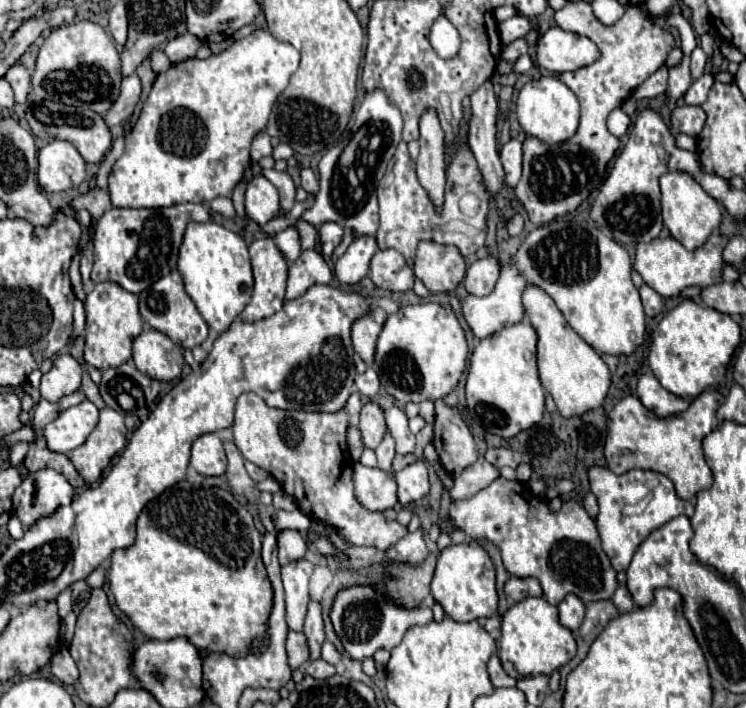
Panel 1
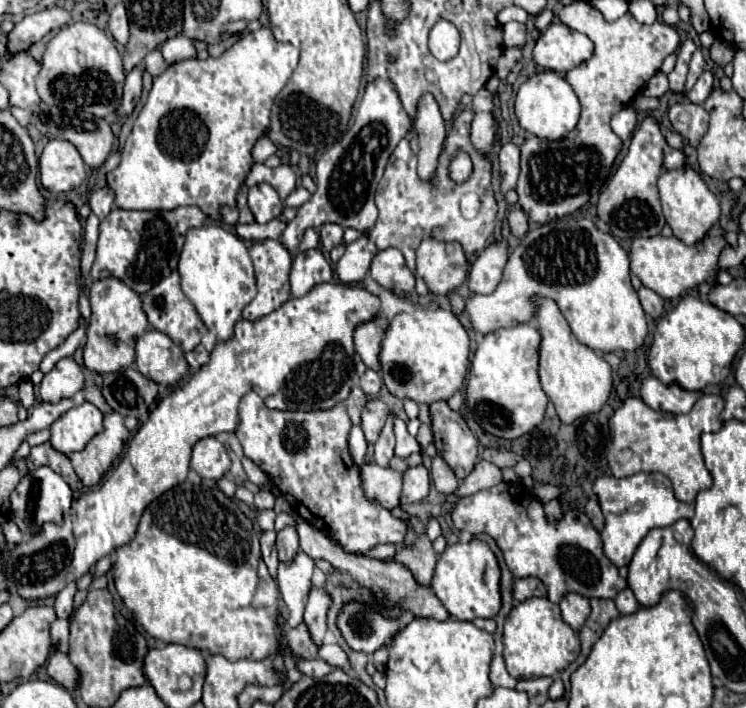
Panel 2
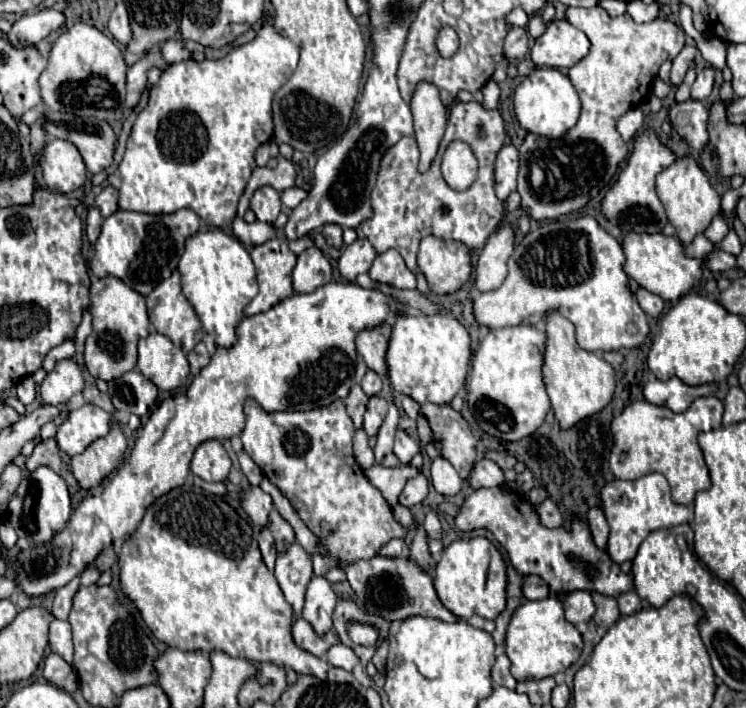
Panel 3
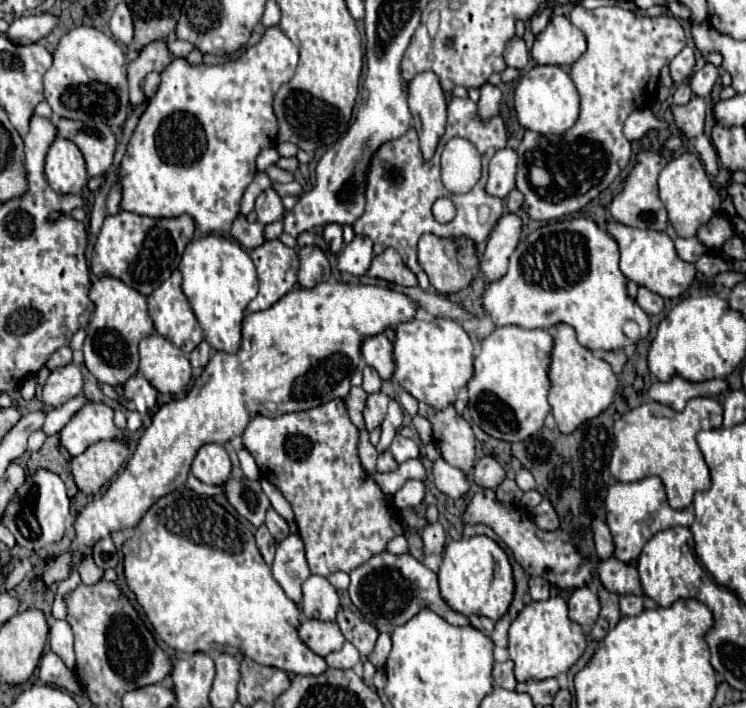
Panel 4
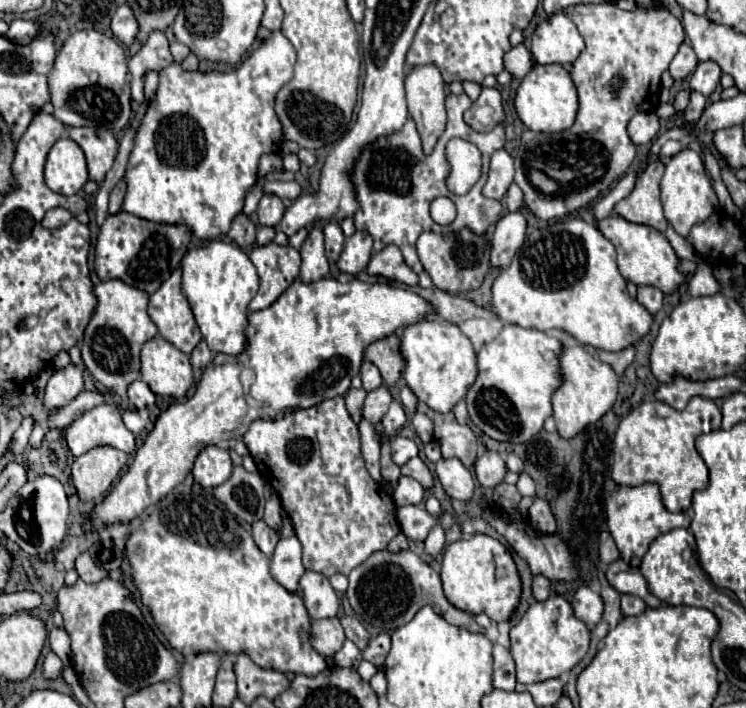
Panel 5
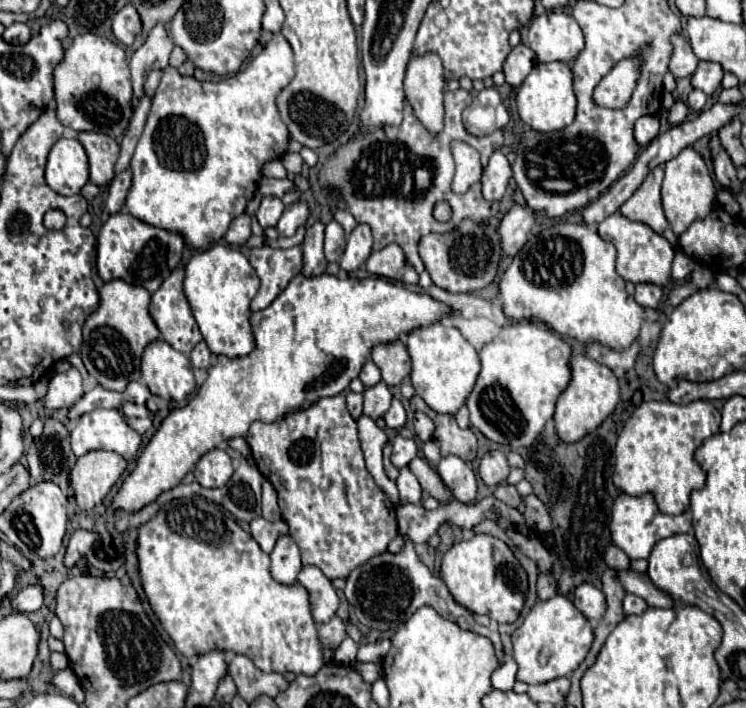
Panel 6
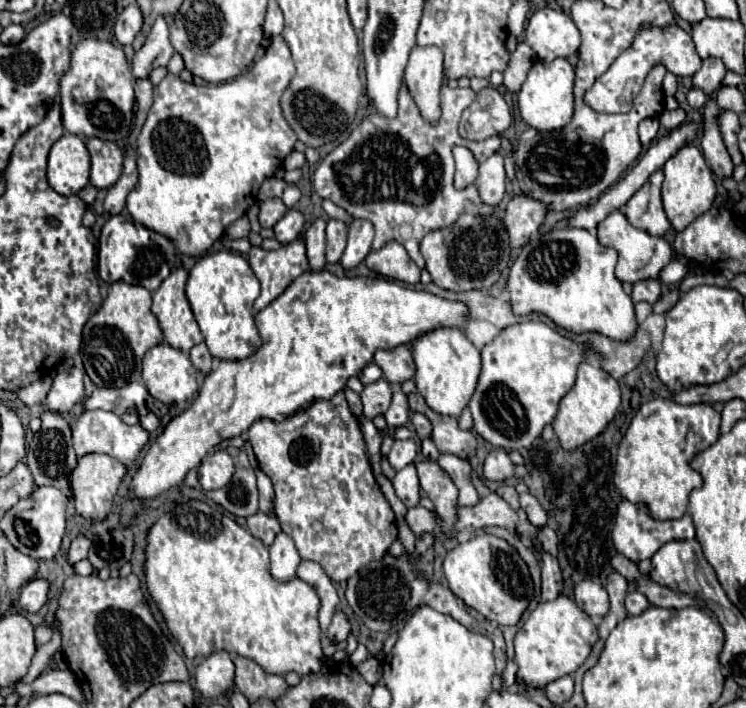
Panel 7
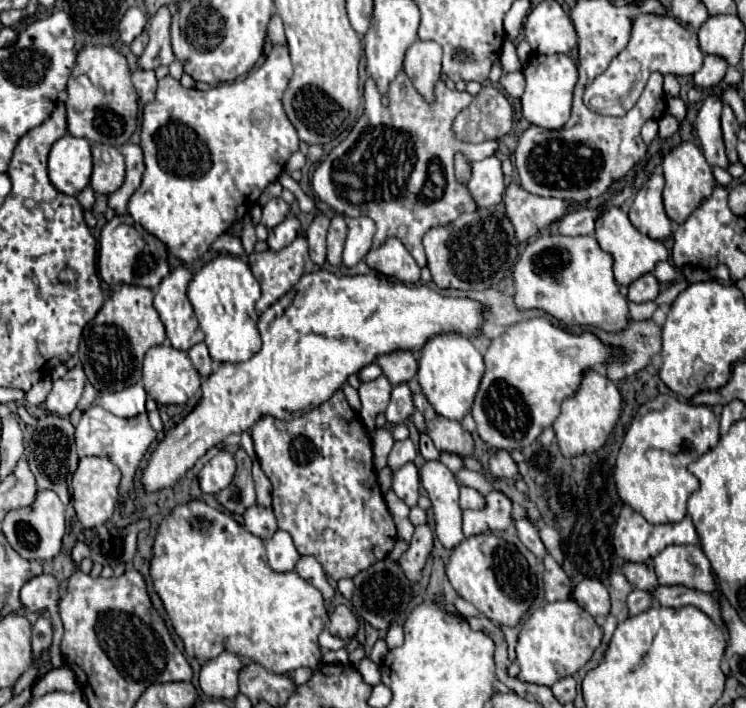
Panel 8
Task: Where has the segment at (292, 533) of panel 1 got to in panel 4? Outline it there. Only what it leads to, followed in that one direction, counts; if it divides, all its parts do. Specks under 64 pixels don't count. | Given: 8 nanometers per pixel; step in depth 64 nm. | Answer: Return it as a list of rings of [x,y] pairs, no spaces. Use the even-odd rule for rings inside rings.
[[[270,508],[268,514],[266,514],[266,526],[268,526],[270,534],[276,538],[276,542],[280,542],[280,540],[284,540],[284,538],[290,536],[288,522],[282,516],[278,516],[274,508]]]

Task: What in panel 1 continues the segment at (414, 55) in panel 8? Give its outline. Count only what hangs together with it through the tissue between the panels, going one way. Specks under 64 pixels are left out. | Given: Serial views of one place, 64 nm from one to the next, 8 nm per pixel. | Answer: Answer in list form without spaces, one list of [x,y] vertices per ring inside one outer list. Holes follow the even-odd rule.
[[[428,110],[420,118],[420,156],[416,162],[418,182],[428,192],[432,204],[440,208],[444,204],[446,186],[446,162],[444,162],[444,134],[434,110]]]

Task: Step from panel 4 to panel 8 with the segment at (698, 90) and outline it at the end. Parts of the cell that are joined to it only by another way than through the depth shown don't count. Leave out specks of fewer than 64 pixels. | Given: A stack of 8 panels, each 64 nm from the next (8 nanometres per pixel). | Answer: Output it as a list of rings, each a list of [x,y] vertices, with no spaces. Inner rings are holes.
[[[706,56],[702,68],[694,74],[694,82],[700,88],[712,88],[712,86],[722,82],[722,78],[726,74],[726,68],[728,68],[728,64],[726,64],[724,58],[720,58],[720,56]]]

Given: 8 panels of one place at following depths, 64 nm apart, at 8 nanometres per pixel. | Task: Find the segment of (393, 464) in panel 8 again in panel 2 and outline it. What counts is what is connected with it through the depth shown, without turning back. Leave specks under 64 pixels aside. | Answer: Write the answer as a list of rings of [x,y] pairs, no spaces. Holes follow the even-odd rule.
[[[394,416],[394,434],[396,434],[396,456],[406,458],[412,452],[420,452],[420,446],[416,442],[416,438],[408,434],[406,422],[398,416]]]

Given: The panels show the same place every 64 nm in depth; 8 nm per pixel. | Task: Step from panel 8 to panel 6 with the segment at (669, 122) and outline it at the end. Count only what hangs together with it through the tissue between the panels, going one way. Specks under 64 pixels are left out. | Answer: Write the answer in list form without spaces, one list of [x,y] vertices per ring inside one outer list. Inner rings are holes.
[[[676,100],[674,106],[670,108],[668,122],[670,122],[670,124],[680,124],[680,122],[686,120],[686,114],[688,114],[688,106],[686,106],[682,100]]]

